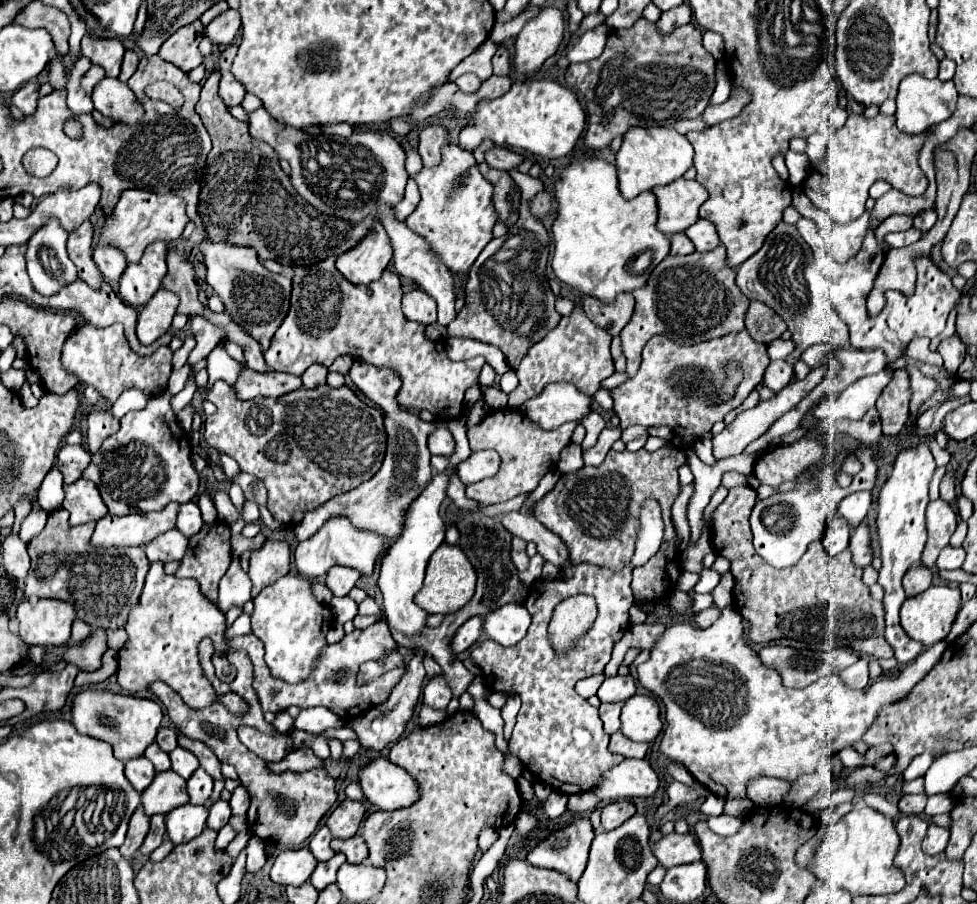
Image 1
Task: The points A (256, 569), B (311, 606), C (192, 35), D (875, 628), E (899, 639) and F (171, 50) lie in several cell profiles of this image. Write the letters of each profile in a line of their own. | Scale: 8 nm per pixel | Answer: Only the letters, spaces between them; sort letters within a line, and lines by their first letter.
A
B
C F
D
E

